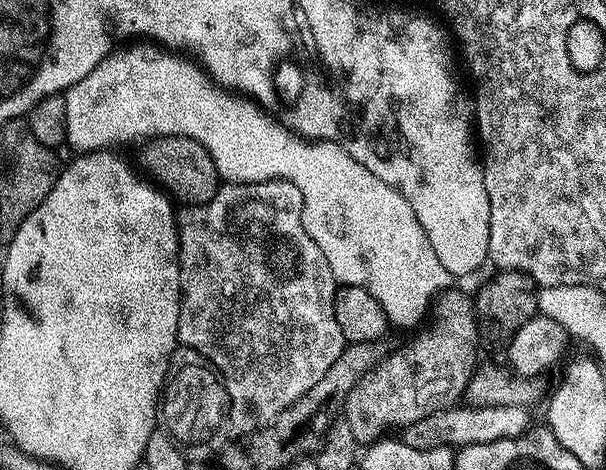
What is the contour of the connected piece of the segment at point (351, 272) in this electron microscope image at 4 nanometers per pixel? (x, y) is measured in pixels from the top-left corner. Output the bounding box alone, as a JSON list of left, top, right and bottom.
[63,44,442,326]

